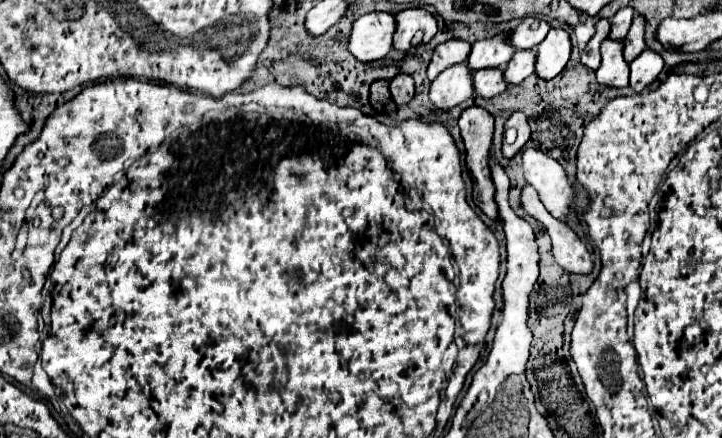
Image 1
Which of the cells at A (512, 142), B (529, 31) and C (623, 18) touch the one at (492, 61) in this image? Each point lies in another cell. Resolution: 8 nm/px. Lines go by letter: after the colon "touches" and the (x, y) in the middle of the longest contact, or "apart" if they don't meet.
A: apart
B: touches (510, 43)
C: apart

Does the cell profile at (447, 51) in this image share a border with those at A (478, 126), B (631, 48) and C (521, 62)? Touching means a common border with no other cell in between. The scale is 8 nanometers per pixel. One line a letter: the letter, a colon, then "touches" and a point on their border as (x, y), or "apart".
A: apart
B: apart
C: apart

